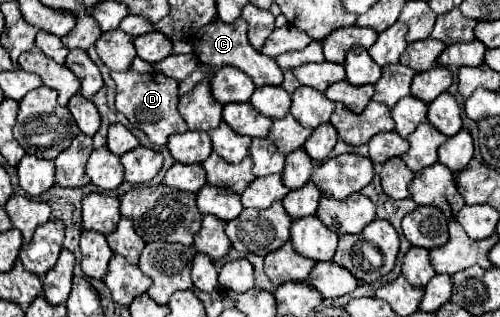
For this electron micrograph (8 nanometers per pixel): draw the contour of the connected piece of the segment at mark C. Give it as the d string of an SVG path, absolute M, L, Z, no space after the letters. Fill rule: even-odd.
M241 18L231 24L225 24L221 20L213 20L205 24L203 28L197 30L193 44L195 44L195 56L199 58L199 62L211 64L211 66L235 66L243 70L255 82L255 86L267 86L267 84L275 86L283 82L283 70L277 66L277 62L269 56L263 56L249 44L247 26L245 26L245 20Z

